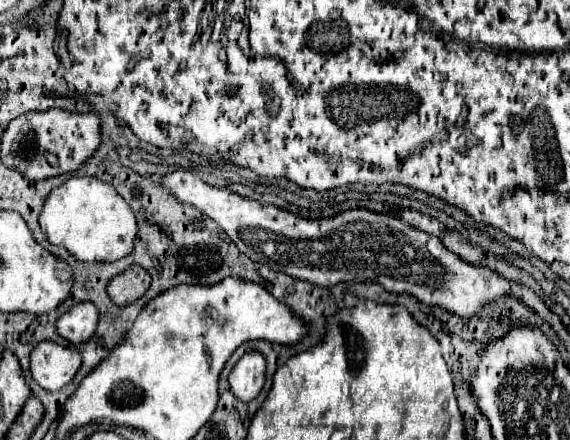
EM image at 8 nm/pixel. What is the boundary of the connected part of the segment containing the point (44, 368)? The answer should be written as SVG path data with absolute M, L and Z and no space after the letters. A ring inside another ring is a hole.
M39 342L31 354L33 380L47 392L57 392L69 384L79 366L79 354L55 342Z

